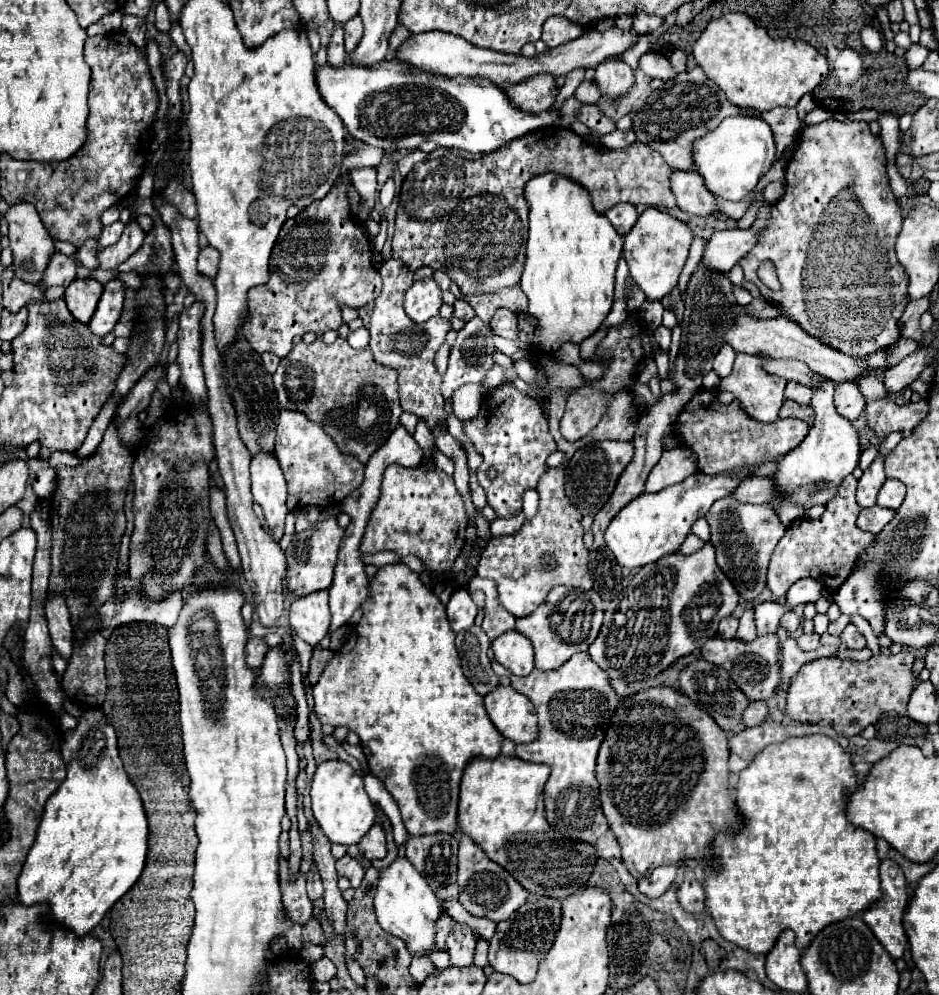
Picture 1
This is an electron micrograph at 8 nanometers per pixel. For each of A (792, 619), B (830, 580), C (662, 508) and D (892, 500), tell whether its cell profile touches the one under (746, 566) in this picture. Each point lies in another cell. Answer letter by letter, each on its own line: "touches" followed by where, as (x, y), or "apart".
A: apart
B: touches (771, 557)
C: touches (714, 502)
D: apart

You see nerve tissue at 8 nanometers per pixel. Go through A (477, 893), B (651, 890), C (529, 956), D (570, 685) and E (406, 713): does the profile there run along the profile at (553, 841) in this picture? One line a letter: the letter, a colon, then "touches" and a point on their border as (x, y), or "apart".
A: touches (495, 861)
B: apart
C: touches (545, 896)
D: touches (544, 804)
E: touches (460, 782)

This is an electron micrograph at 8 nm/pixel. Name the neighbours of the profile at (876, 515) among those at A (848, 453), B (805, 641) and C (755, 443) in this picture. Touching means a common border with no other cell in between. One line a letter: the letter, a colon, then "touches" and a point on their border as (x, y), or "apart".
A: apart
B: apart
C: apart

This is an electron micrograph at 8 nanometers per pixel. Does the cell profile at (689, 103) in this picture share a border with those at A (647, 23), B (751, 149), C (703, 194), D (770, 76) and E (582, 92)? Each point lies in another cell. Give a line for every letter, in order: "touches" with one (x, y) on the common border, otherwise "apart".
A: apart
B: touches (709, 132)
C: touches (683, 170)
D: touches (720, 88)
E: apart

